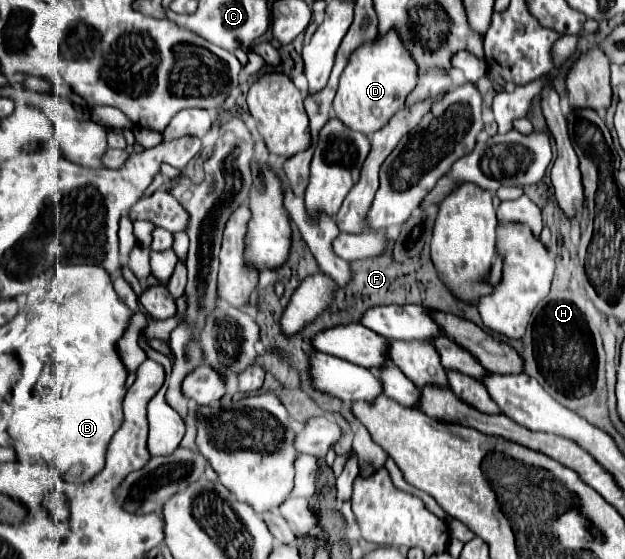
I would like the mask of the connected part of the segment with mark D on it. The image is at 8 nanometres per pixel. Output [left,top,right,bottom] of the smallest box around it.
[333,31,419,137]

